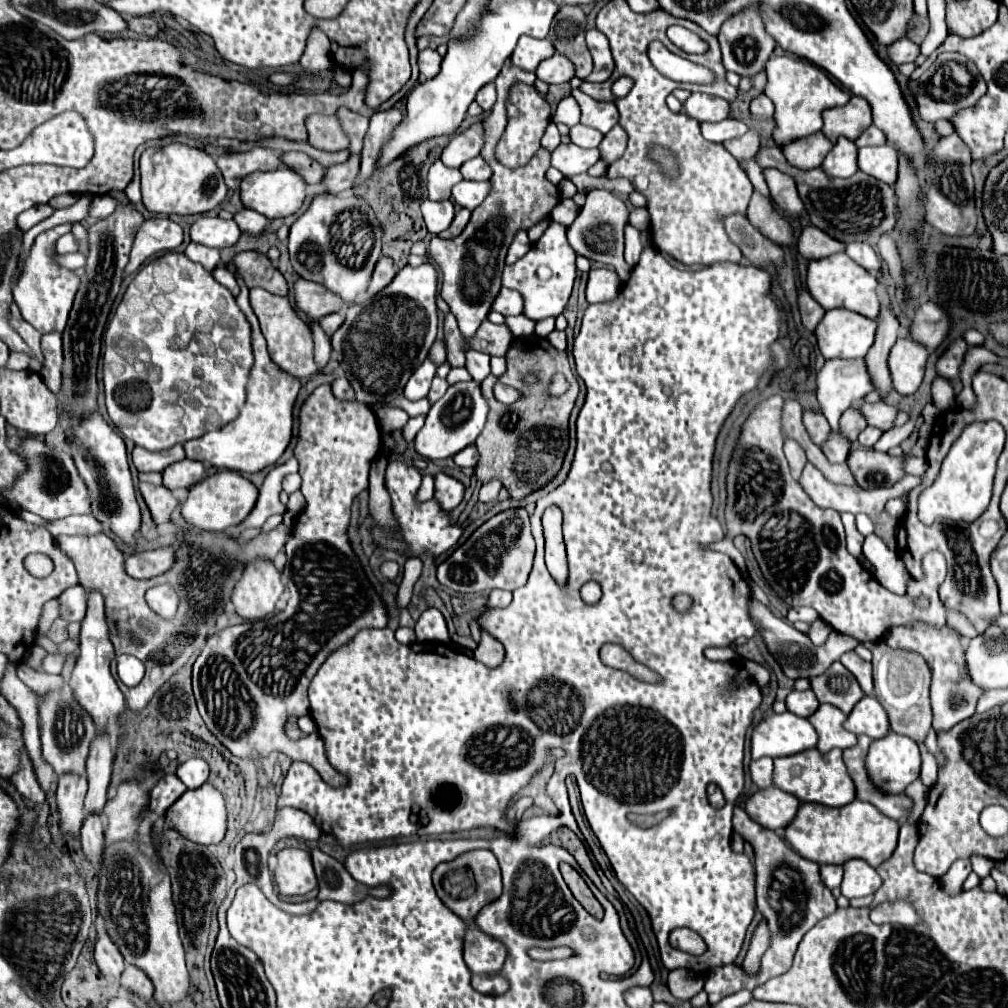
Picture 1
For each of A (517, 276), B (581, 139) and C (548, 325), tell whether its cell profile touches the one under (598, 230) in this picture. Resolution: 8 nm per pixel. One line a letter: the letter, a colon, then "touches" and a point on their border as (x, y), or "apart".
A: touches (569, 243)
B: apart
C: apart

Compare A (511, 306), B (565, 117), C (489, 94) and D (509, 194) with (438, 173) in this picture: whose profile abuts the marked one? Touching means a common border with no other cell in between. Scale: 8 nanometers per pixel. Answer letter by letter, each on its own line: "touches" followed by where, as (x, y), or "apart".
A: apart
B: apart
C: apart
D: apart

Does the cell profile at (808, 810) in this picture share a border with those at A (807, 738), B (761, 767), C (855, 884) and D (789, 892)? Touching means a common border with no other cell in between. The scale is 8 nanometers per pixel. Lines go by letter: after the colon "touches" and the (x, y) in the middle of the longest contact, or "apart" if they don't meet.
A: apart
B: apart
C: touches (861, 859)
D: touches (798, 852)

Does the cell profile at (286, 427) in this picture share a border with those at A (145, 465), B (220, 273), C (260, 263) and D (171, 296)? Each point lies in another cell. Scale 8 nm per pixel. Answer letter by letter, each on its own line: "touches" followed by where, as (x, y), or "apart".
A: touches (184, 450)
B: touches (239, 287)
C: touches (244, 282)
D: touches (248, 376)

